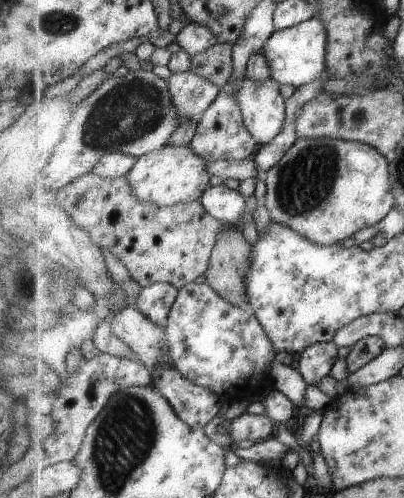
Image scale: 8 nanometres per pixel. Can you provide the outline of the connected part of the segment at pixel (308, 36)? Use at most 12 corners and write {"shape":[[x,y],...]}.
{"shape":[[320,18],[276,30],[265,45],[273,79],[296,88],[327,70]]}

